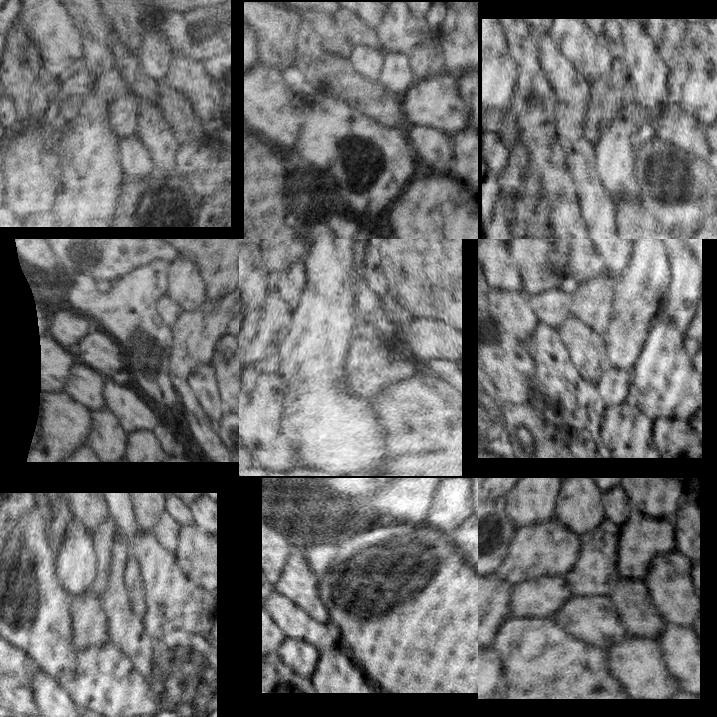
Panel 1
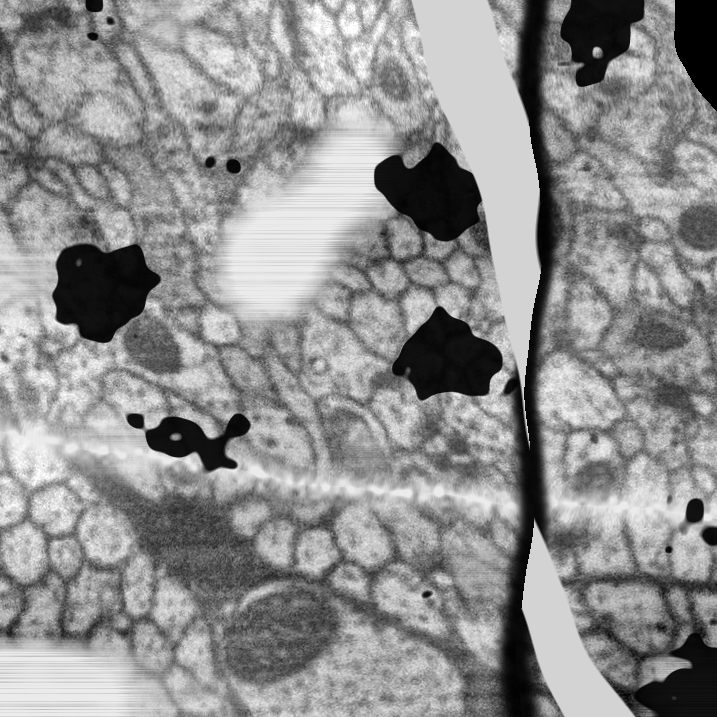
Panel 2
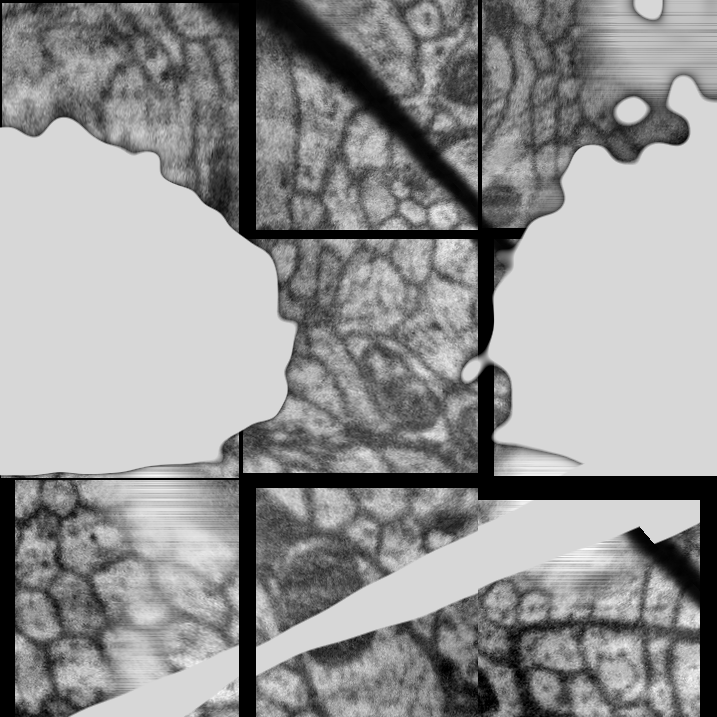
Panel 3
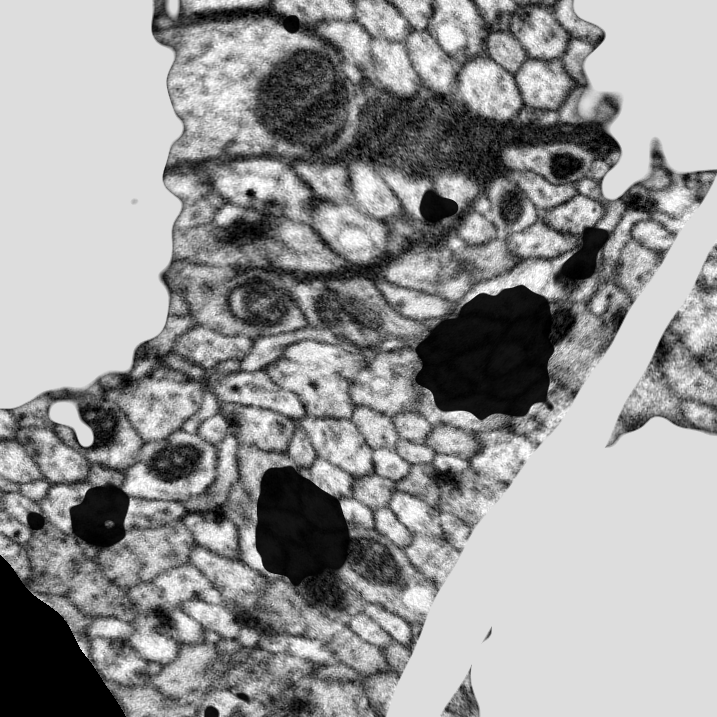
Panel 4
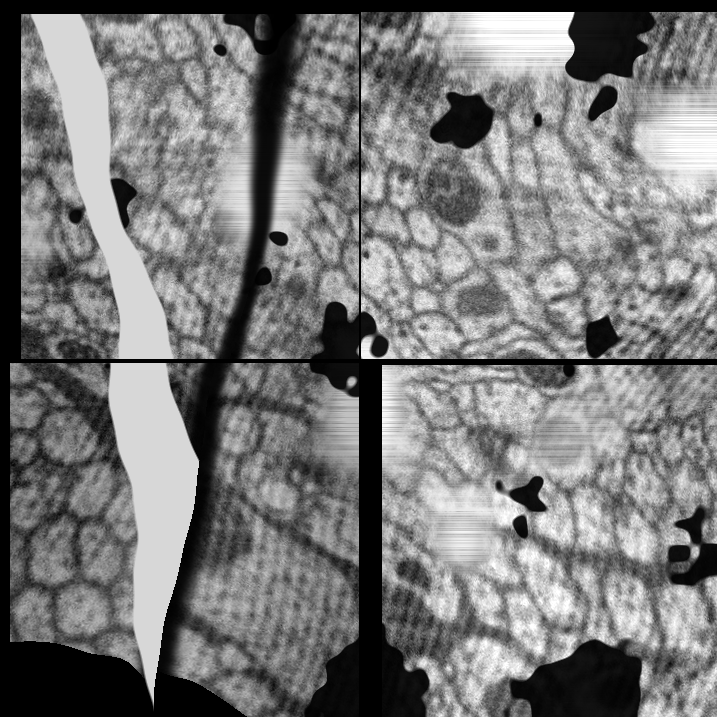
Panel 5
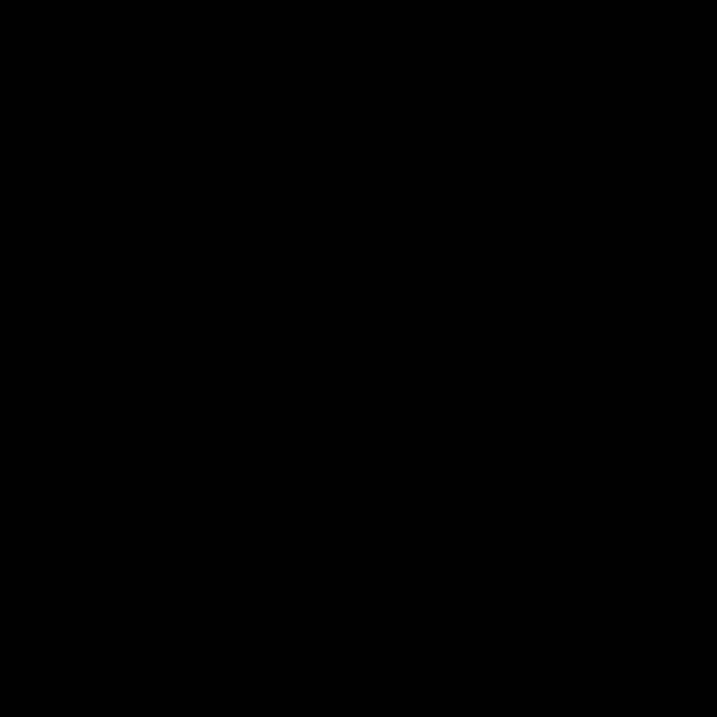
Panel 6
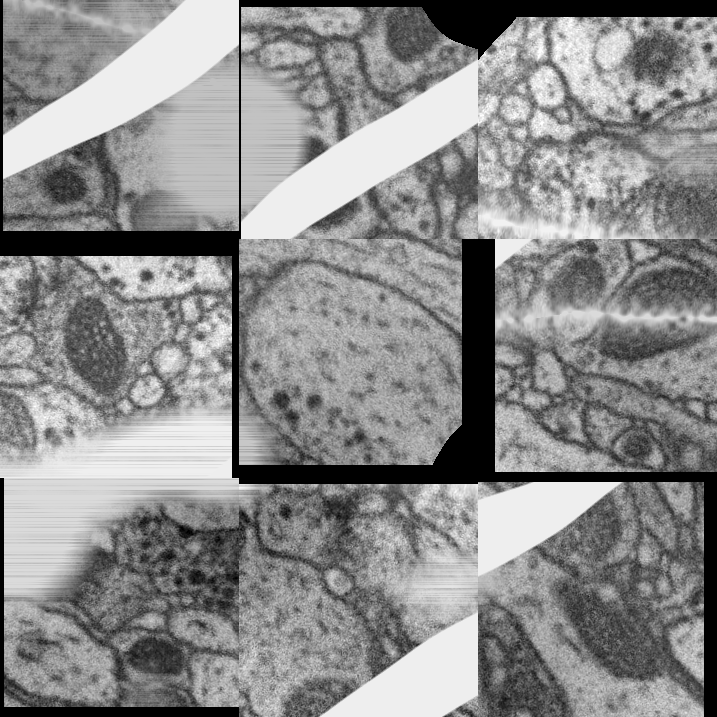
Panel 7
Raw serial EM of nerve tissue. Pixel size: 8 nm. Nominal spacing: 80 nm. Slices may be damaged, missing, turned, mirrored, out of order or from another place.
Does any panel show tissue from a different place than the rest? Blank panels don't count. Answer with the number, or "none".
7

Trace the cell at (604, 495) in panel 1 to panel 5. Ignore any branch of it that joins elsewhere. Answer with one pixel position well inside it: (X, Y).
(23, 449)

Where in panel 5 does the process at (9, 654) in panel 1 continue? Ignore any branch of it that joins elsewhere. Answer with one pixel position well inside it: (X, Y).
(100, 312)

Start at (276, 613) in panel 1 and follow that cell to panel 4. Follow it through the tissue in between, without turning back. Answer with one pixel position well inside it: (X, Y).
(309, 2)

